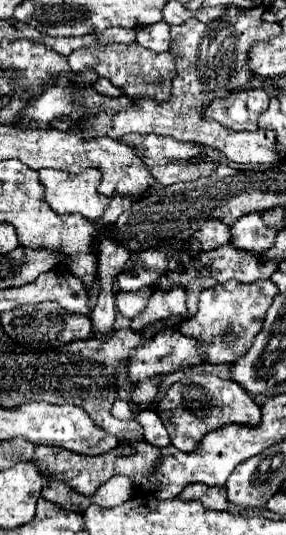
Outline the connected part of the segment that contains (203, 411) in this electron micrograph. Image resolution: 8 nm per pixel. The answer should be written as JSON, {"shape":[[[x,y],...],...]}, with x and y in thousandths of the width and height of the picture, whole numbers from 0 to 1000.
{"shape":[[[640,714],[605,718],[577,744],[556,751],[556,781],[577,793],[591,815],[598,815],[598,830],[612,837],[626,837],[633,845],[675,845],[696,834],[696,822],[710,822],[710,815],[724,807],[745,807],[759,800],[801,796],[801,793],[836,793],[836,796],[878,796],[899,800],[913,793],[913,766],[892,755],[892,748],[878,740],[864,740],[864,733],[836,733],[808,755],[780,755],[759,748],[738,748],[731,740],[661,740],[640,729]]]}

